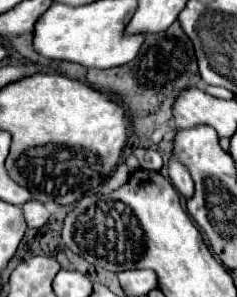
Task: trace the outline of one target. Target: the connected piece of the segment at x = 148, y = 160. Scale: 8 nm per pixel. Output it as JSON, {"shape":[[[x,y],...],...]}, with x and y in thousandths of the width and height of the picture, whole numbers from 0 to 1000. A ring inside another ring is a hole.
{"shape":[[[578,498],[570,525],[586,532],[586,552],[603,572],[654,572],[671,579],[688,559],[688,539],[671,525],[671,512],[654,512],[646,498]]]}

